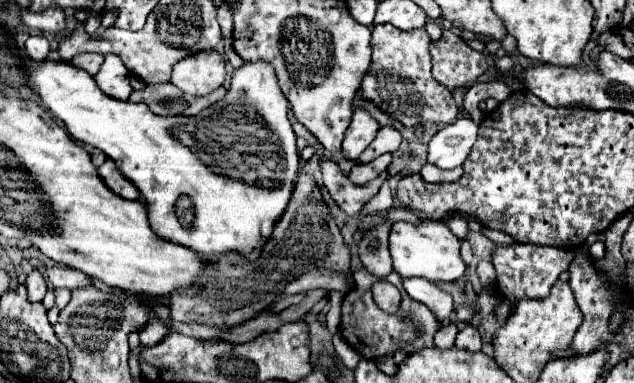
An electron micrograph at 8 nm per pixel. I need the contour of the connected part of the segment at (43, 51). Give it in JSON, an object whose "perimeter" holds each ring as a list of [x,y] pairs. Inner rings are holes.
{"perimeter":[[[28,37],[26,41],[26,55],[40,63],[48,57],[48,51],[50,51],[50,45],[48,45],[48,39],[46,37]]]}

